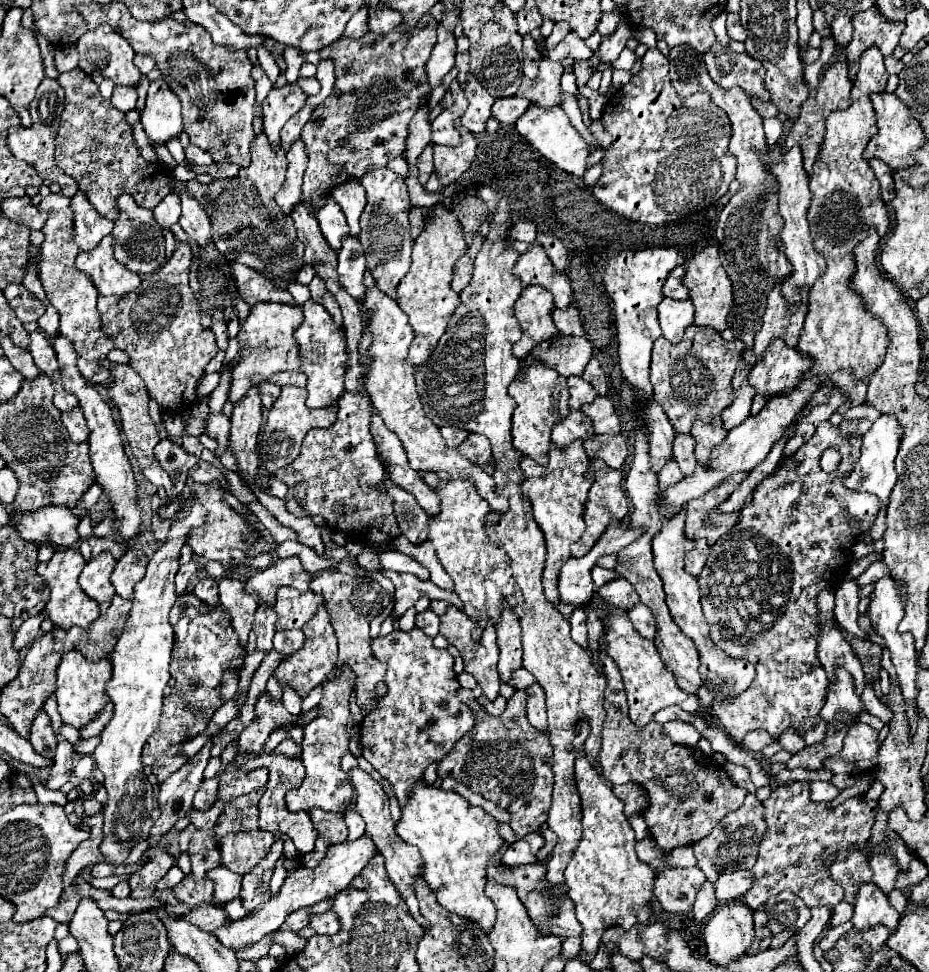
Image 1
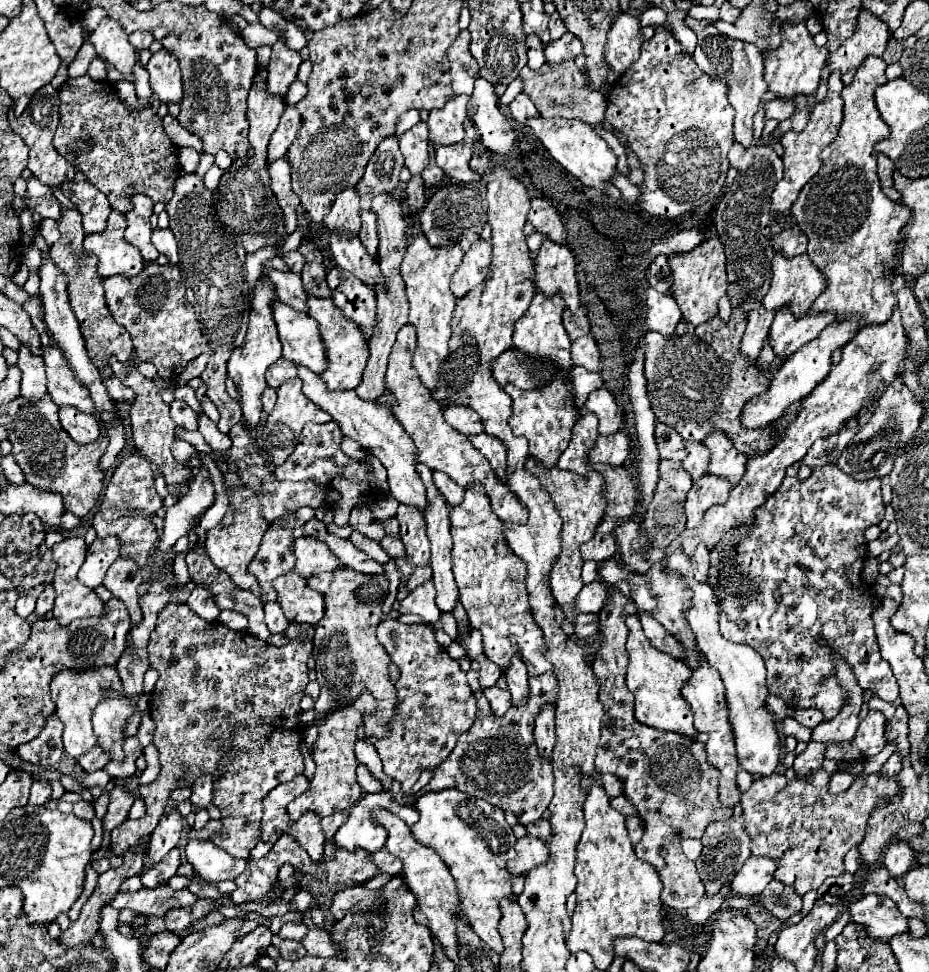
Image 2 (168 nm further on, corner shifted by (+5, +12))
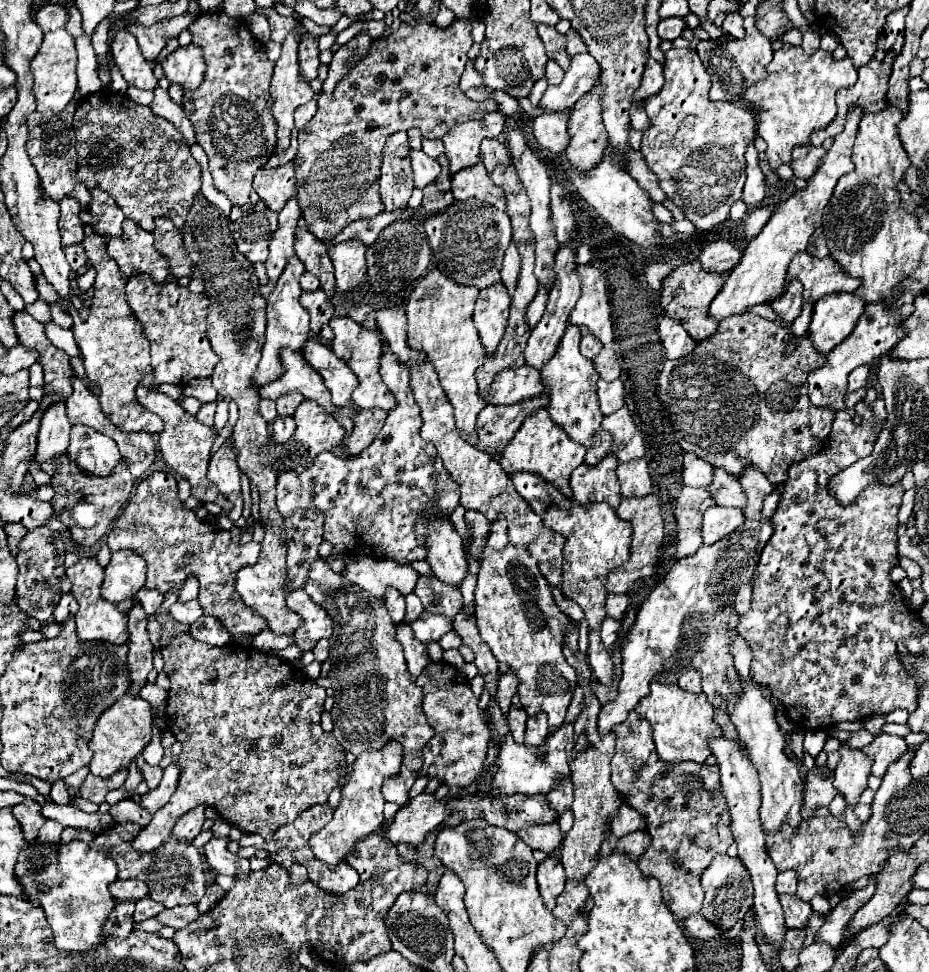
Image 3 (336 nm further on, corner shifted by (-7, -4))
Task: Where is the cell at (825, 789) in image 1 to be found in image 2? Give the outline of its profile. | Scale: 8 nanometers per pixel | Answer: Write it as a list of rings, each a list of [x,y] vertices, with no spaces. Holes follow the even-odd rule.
[[[835,772],[831,774],[831,780],[829,780],[829,792],[837,794],[837,792],[843,792],[845,788],[849,788],[853,784],[855,776],[849,774],[849,772]]]

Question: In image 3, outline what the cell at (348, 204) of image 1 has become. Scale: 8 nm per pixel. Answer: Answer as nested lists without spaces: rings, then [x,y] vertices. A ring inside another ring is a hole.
[[[347,240],[329,248],[329,258],[335,268],[335,280],[337,280],[335,292],[337,294],[357,290],[363,284],[365,252],[367,252],[367,246],[363,246],[359,240]]]

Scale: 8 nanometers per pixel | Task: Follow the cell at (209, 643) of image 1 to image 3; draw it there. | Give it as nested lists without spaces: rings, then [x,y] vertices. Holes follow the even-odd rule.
[[[179,634],[171,640],[171,644],[167,648],[161,650],[163,660],[165,660],[165,674],[171,680],[171,690],[169,690],[169,698],[167,698],[167,710],[165,710],[165,722],[167,728],[171,730],[171,734],[183,744],[183,752],[179,754],[177,762],[181,764],[181,780],[177,786],[177,792],[171,796],[171,800],[155,812],[153,820],[149,826],[145,826],[141,830],[141,834],[137,836],[137,840],[133,840],[133,848],[137,848],[139,852],[153,852],[155,848],[159,848],[173,830],[173,824],[177,822],[177,818],[181,814],[185,814],[193,804],[197,804],[197,800],[207,802],[207,806],[215,808],[223,820],[231,822],[233,826],[237,826],[241,832],[247,834],[261,834],[265,838],[265,842],[269,842],[275,834],[277,828],[293,822],[305,808],[311,808],[315,804],[325,804],[329,798],[329,792],[339,784],[339,776],[341,776],[341,764],[345,762],[345,750],[343,746],[333,738],[331,732],[325,732],[321,728],[321,712],[323,712],[323,704],[325,704],[325,688],[317,686],[315,680],[311,678],[301,678],[301,674],[287,664],[285,660],[273,656],[273,654],[265,654],[253,646],[241,646],[241,644],[227,644],[225,648],[211,648],[209,644],[201,644],[199,640],[193,640],[189,634]]]

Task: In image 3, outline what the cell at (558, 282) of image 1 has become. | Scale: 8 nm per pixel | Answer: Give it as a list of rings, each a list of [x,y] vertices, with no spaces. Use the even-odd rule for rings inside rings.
[[[591,264],[579,266],[577,272],[583,280],[583,294],[581,294],[569,322],[575,326],[587,326],[589,332],[605,348],[611,348],[615,342],[615,332],[613,332],[607,278]]]

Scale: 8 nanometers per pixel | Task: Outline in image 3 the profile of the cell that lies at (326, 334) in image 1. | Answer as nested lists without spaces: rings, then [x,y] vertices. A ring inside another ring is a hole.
[[[333,318],[331,320],[331,330],[335,332],[335,340],[333,340],[333,352],[357,374],[359,378],[359,386],[353,392],[353,402],[359,408],[381,408],[385,412],[393,410],[397,406],[395,396],[391,394],[391,390],[383,384],[381,380],[381,356],[383,356],[383,344],[385,338],[381,336],[379,330],[371,330],[365,328],[361,324],[357,324],[351,318]]]

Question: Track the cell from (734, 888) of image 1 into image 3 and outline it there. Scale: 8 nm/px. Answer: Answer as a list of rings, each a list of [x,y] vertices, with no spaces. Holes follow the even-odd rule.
[[[791,870],[779,872],[777,892],[779,894],[795,894],[797,892],[797,872],[791,872]]]

